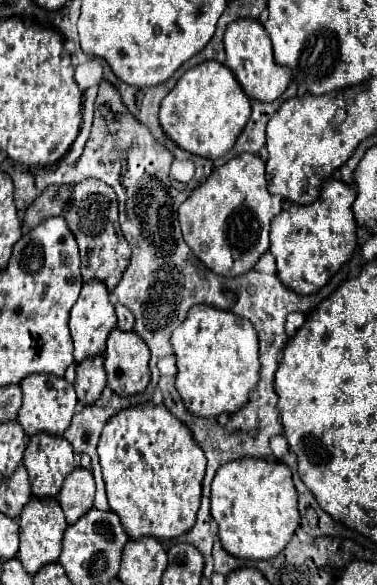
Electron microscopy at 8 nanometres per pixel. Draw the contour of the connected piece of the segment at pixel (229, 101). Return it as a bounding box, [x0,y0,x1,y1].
[159,61,249,159]

